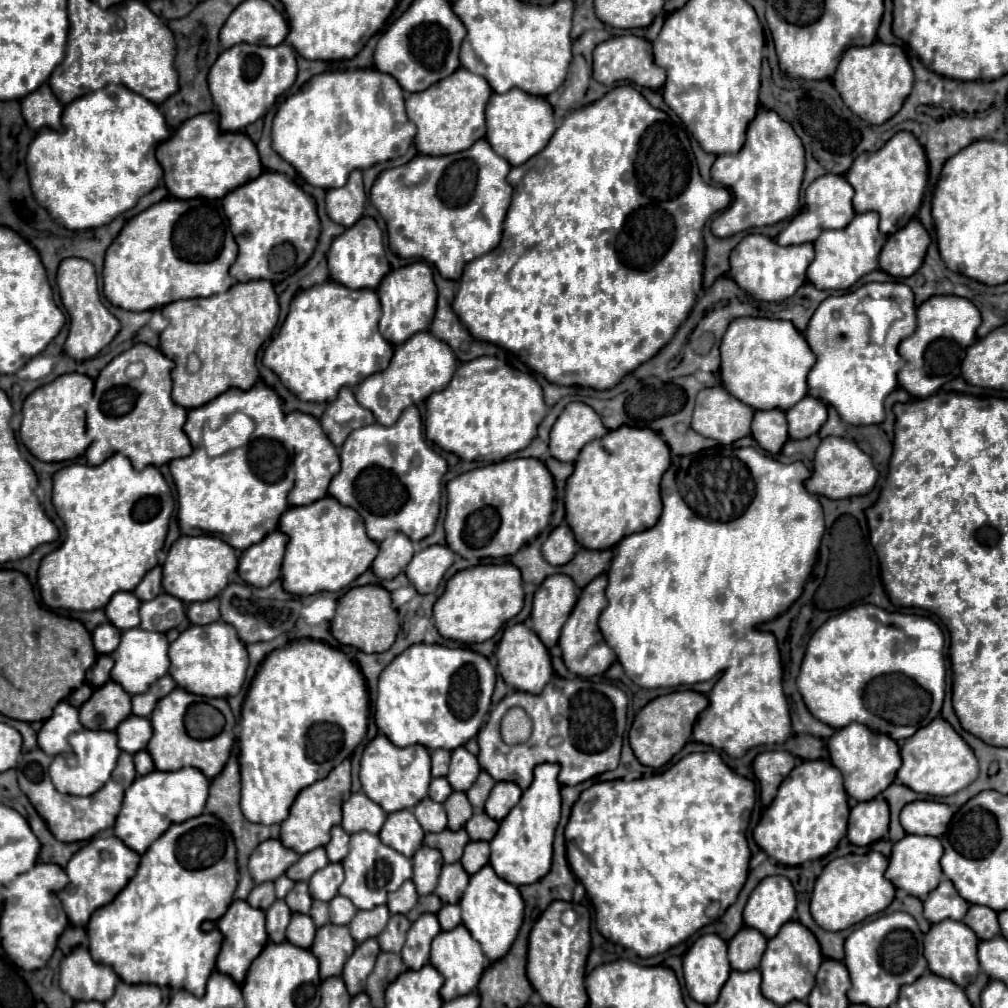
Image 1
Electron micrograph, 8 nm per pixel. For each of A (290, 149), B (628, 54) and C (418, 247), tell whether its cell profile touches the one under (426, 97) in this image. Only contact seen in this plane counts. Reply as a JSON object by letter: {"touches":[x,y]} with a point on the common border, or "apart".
{"A":{"touches":[409,118]},"B":"apart","C":{"touches":[452,152]}}

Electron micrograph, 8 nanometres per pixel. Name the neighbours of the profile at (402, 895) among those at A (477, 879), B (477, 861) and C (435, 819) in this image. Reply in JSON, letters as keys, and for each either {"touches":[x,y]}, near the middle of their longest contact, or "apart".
{"A":"apart","B":"apart","C":"apart"}

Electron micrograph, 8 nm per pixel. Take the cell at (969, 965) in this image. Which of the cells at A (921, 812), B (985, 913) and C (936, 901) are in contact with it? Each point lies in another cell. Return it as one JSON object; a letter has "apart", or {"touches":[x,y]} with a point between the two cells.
{"A":"apart","B":{"touches":[971,929]},"C":{"touches":[947,919]}}

